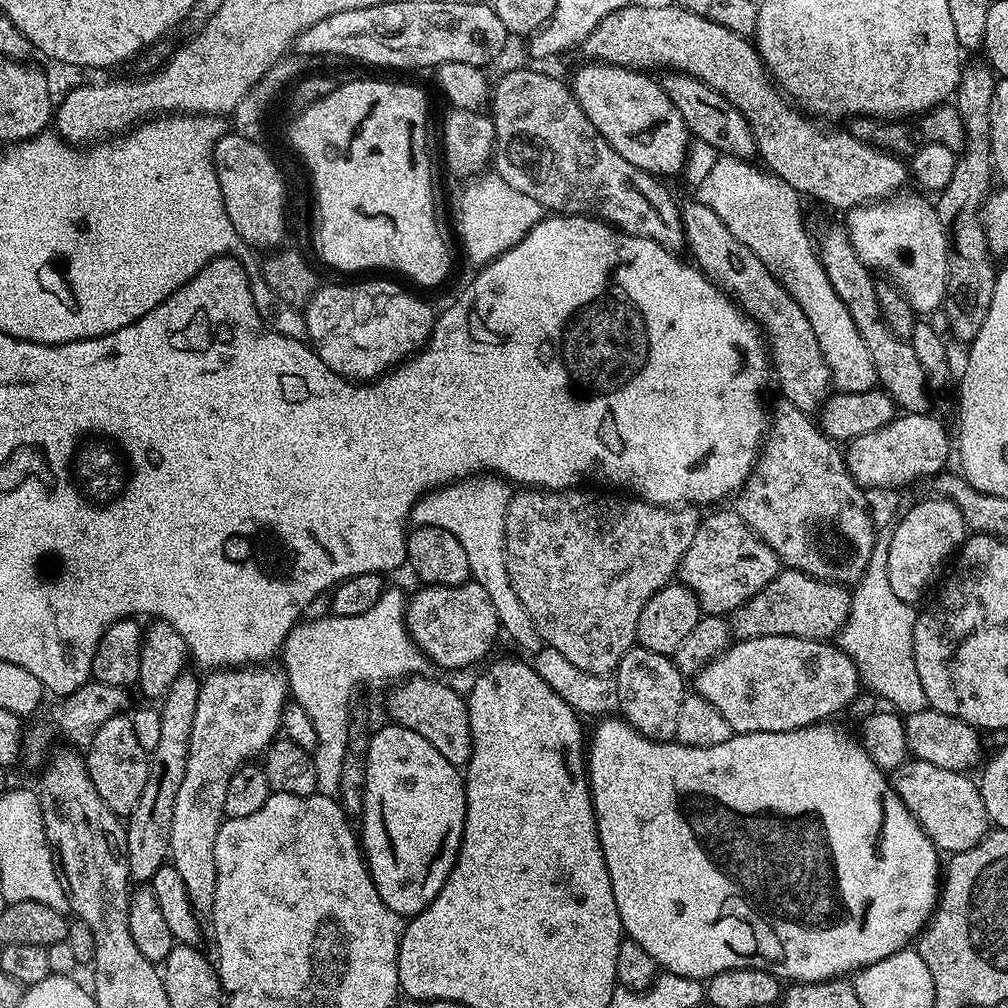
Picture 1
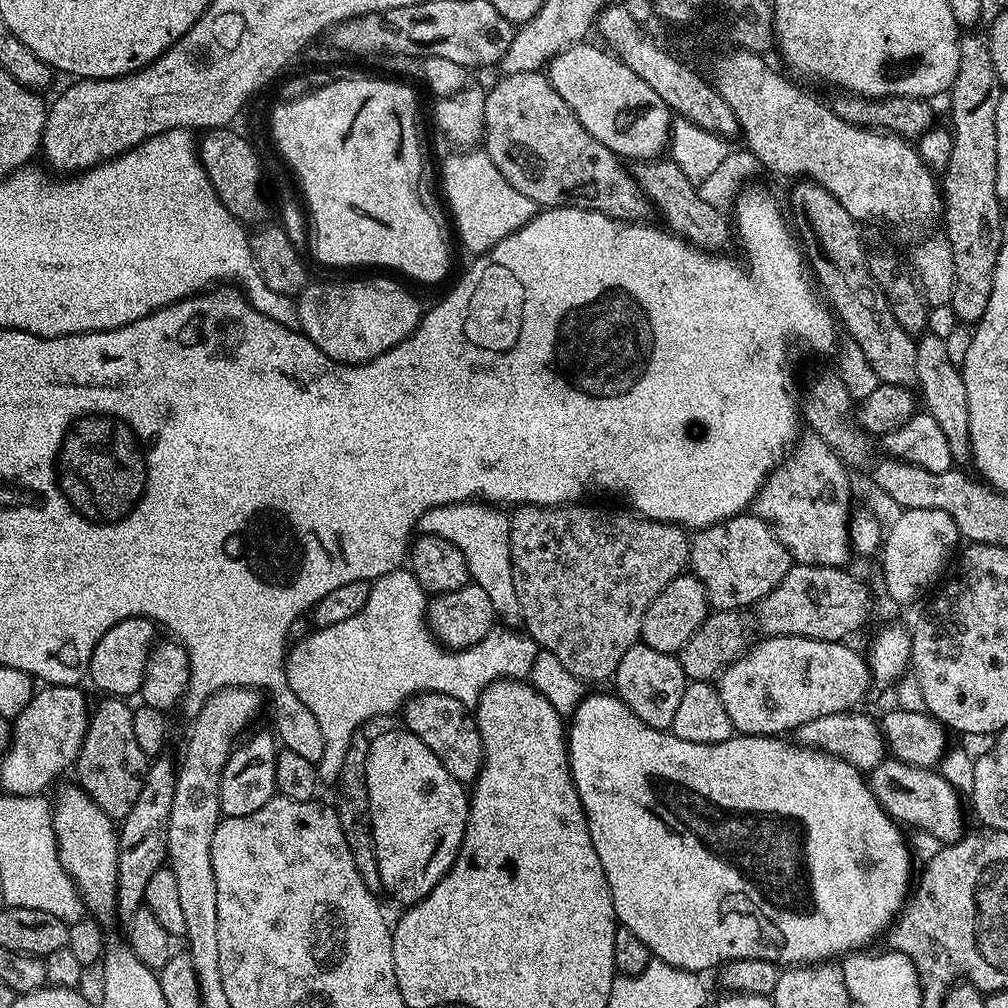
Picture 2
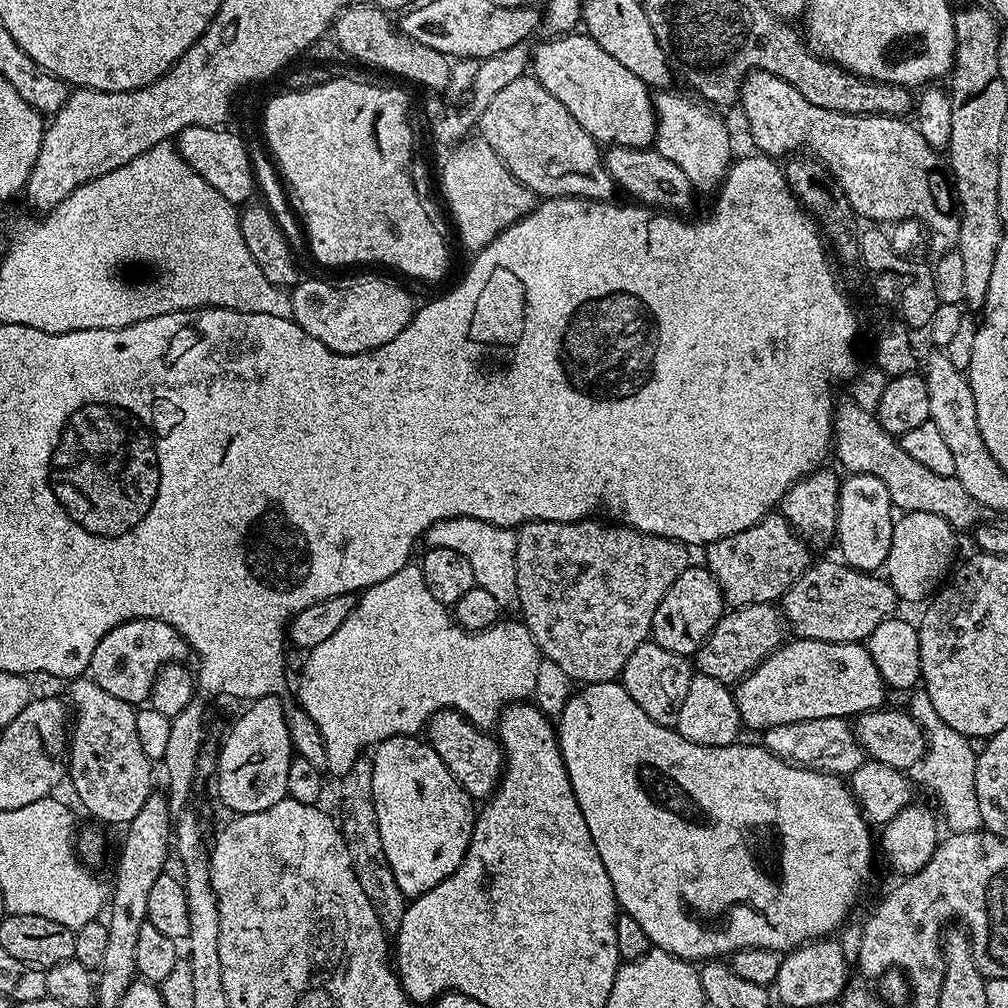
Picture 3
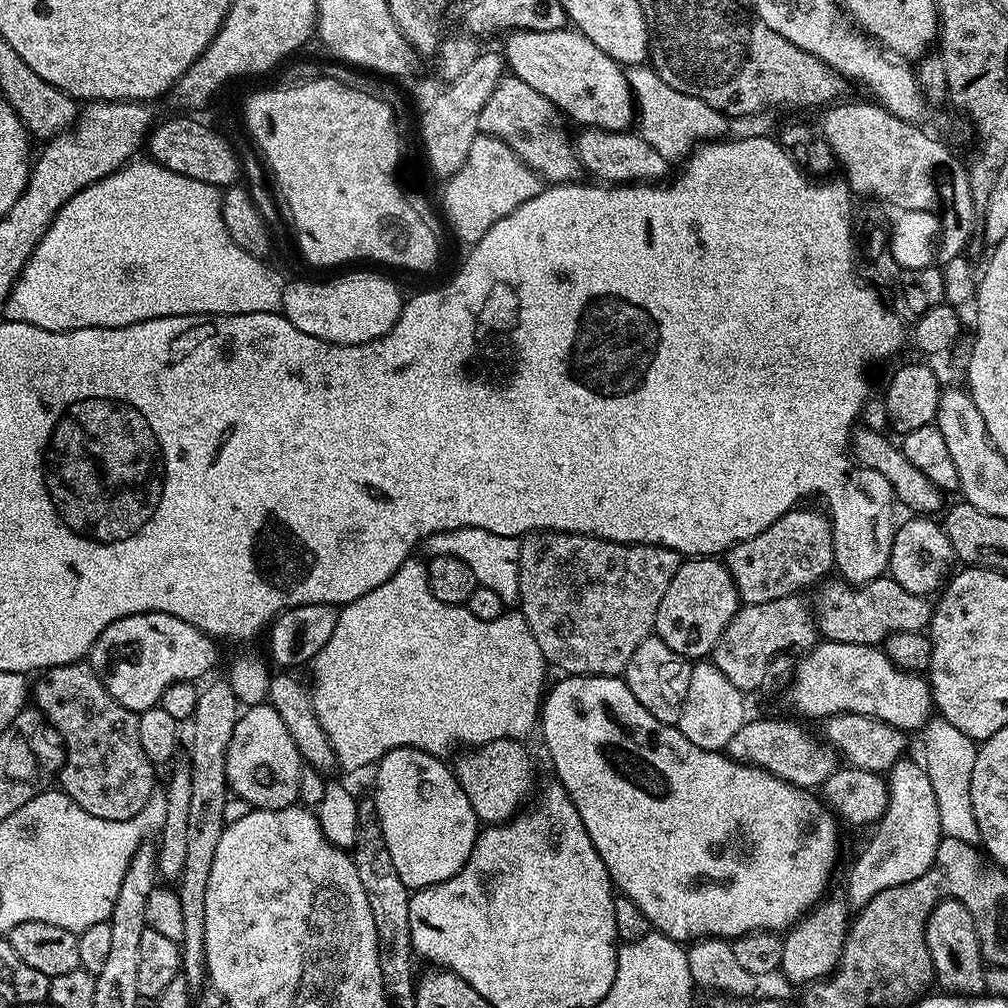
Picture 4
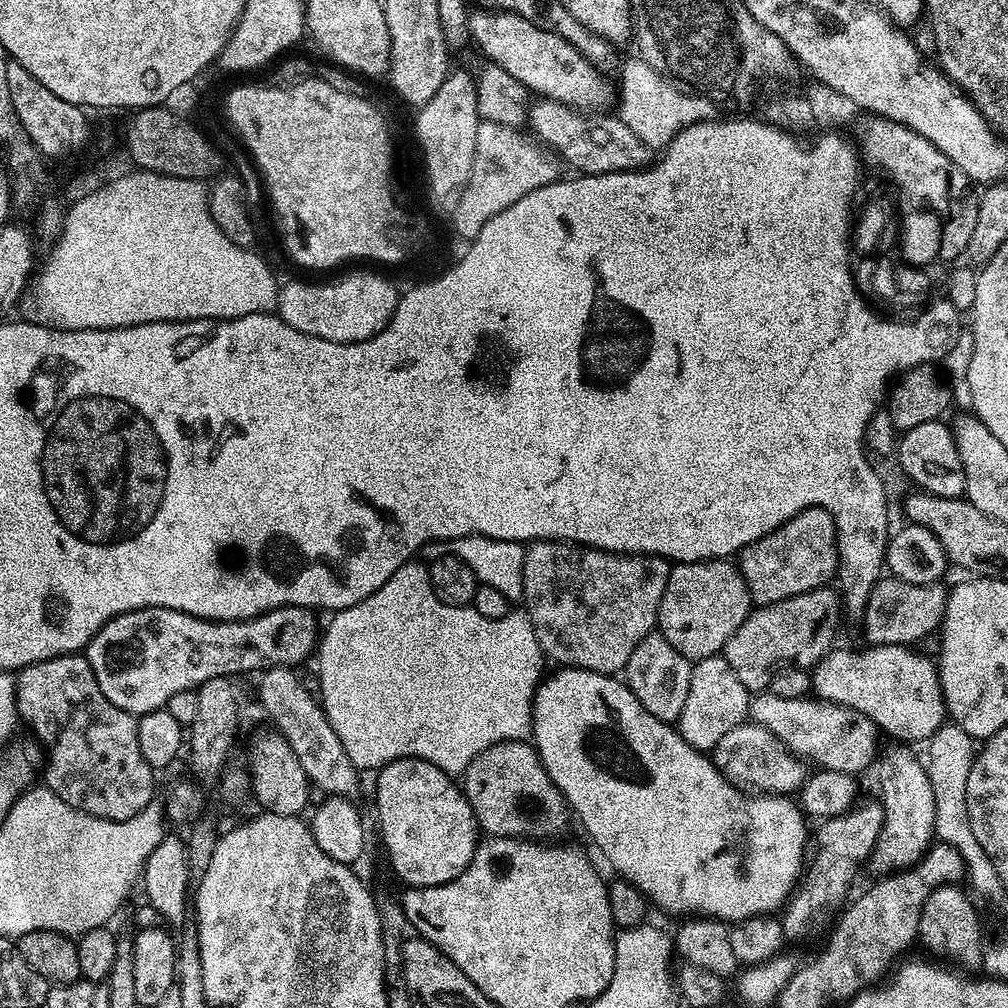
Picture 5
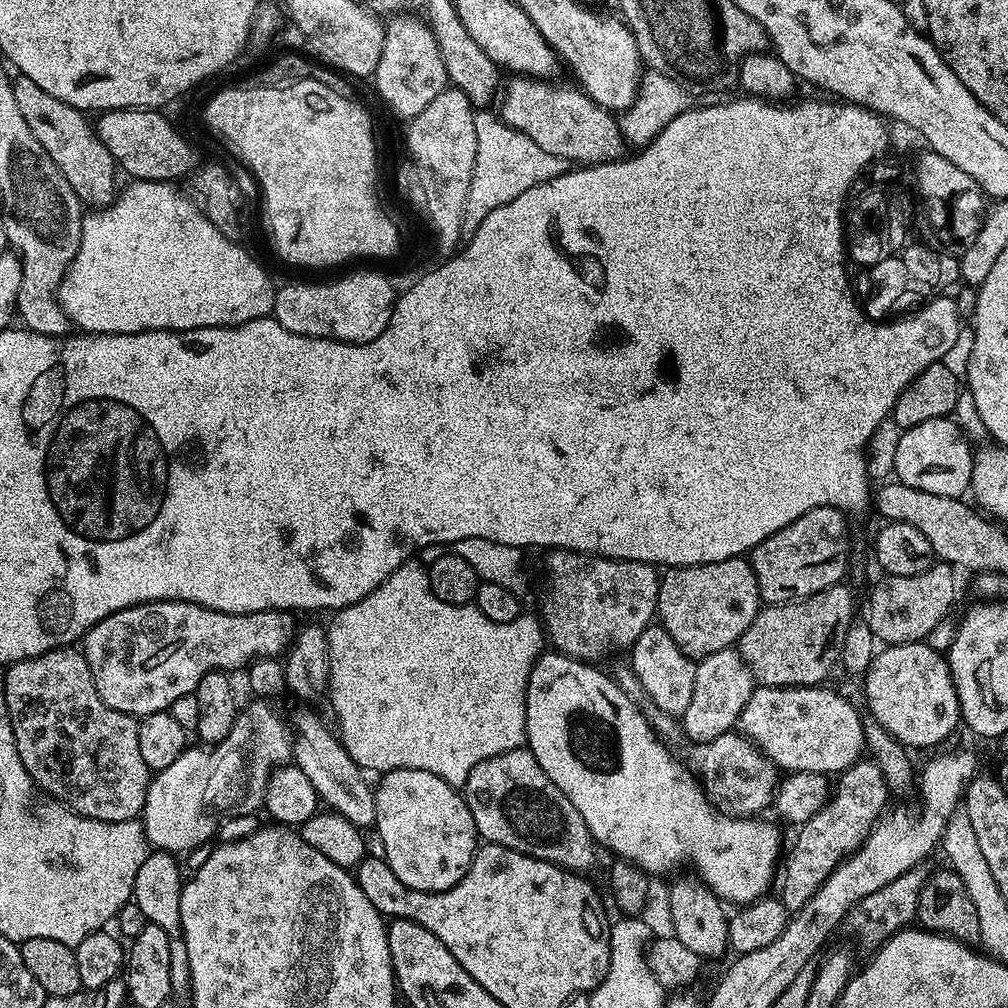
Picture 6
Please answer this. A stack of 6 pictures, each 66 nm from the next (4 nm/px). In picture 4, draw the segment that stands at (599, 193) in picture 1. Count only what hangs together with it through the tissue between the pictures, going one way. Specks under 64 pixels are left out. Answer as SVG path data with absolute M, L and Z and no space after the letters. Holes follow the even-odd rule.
M506 74L494 86L490 98L486 98L486 106L482 106L480 115L480 132L486 136L493 136L506 146L530 170L540 176L541 181L549 185L566 184L581 179L582 165L576 157L576 149L570 136L567 136L558 125L552 124L558 117L558 109L551 104L534 86L526 86L522 78Z

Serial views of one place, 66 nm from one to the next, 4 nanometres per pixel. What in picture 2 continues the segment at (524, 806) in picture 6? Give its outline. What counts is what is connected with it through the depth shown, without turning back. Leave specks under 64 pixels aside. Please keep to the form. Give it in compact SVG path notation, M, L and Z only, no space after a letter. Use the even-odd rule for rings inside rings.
M419 692L413 696L402 709L402 717L406 723L407 731L414 733L454 774L454 778L461 784L468 786L475 781L484 764L484 751L482 750L482 738L476 725L475 715L461 702L450 694L438 694L437 692Z

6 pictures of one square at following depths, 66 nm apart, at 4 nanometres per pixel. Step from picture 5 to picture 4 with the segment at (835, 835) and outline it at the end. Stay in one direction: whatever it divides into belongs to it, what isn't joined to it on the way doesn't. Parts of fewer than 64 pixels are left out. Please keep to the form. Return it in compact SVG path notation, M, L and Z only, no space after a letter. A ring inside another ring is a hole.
M829 891L813 908L808 909L795 924L783 933L782 962L780 972L792 984L807 986L831 976L840 961L844 949L844 937L848 935L850 911L843 891Z

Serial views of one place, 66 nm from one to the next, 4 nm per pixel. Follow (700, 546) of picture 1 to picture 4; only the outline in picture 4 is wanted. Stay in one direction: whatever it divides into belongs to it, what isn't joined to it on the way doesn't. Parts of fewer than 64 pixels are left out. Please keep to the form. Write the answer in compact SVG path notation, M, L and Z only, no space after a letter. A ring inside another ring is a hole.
M804 506L797 507L775 520L773 524L766 526L766 530L762 530L762 534L738 542L726 553L728 573L734 578L734 586L744 604L774 602L774 598L786 598L803 593L803 588L823 581L833 571L835 562L836 548L832 545L831 519L825 513L823 516L820 512L807 512Z

